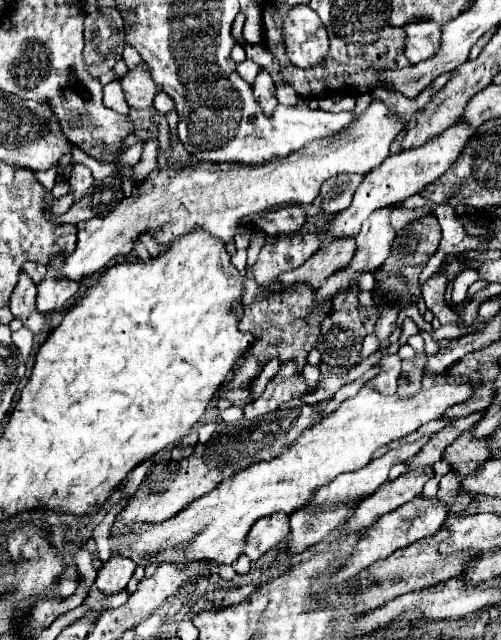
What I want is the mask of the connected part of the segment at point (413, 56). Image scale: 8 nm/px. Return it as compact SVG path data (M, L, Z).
M409 23L405 29L405 55L415 65L439 51L441 29L437 23Z

